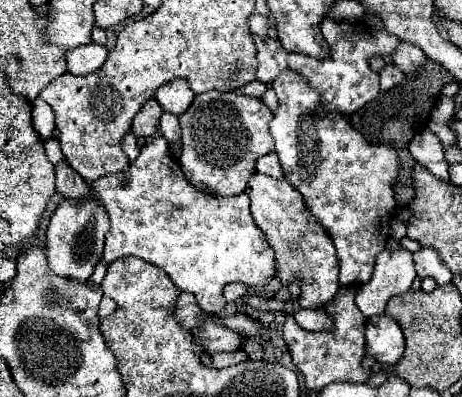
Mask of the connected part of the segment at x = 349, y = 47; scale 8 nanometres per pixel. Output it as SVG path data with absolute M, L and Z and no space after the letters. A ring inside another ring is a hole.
M325 19L321 23L321 31L331 49L331 59L325 59L325 61L307 57L301 53L287 53L279 45L277 39L261 41L261 37L251 35L255 41L257 61L259 61L255 77L261 83L267 83L267 81L273 81L283 69L293 69L299 75L305 75L309 79L309 85L321 93L325 111L339 111L339 113L351 115L351 113L359 111L365 103L369 103L377 97L377 89L379 89L377 73L373 73L369 69L369 57L391 55L395 51L395 47L399 45L399 39L387 31L375 31L367 23L341 23L341 21L333 21L333 19Z

